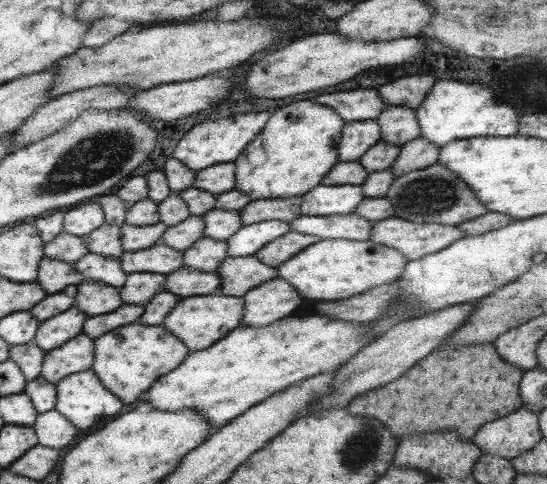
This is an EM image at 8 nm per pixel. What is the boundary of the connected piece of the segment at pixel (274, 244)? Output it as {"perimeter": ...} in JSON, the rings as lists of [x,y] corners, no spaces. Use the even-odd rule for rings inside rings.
{"perimeter":[[[289,230],[286,234],[262,246],[253,256],[258,258],[264,266],[276,268],[284,263],[285,260],[292,258],[303,248],[318,241],[318,236],[312,236],[312,234],[298,234],[298,232]]]}

